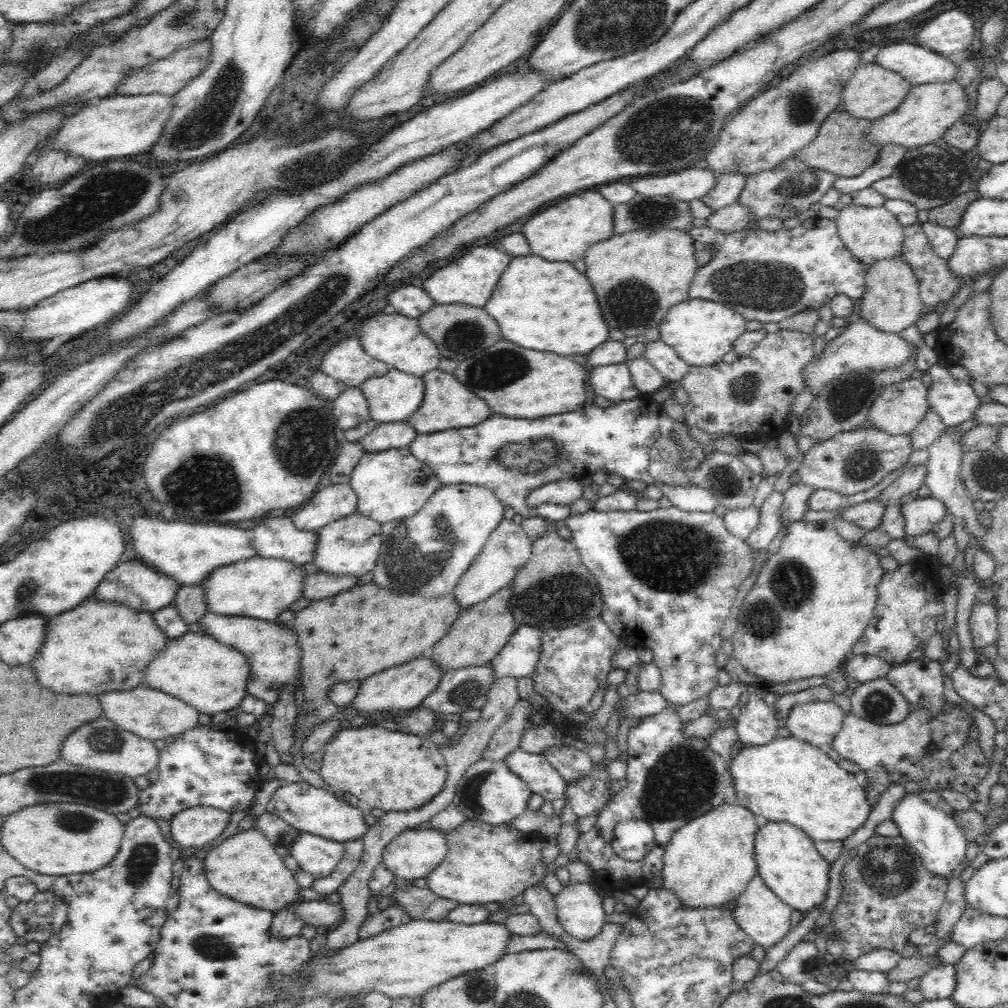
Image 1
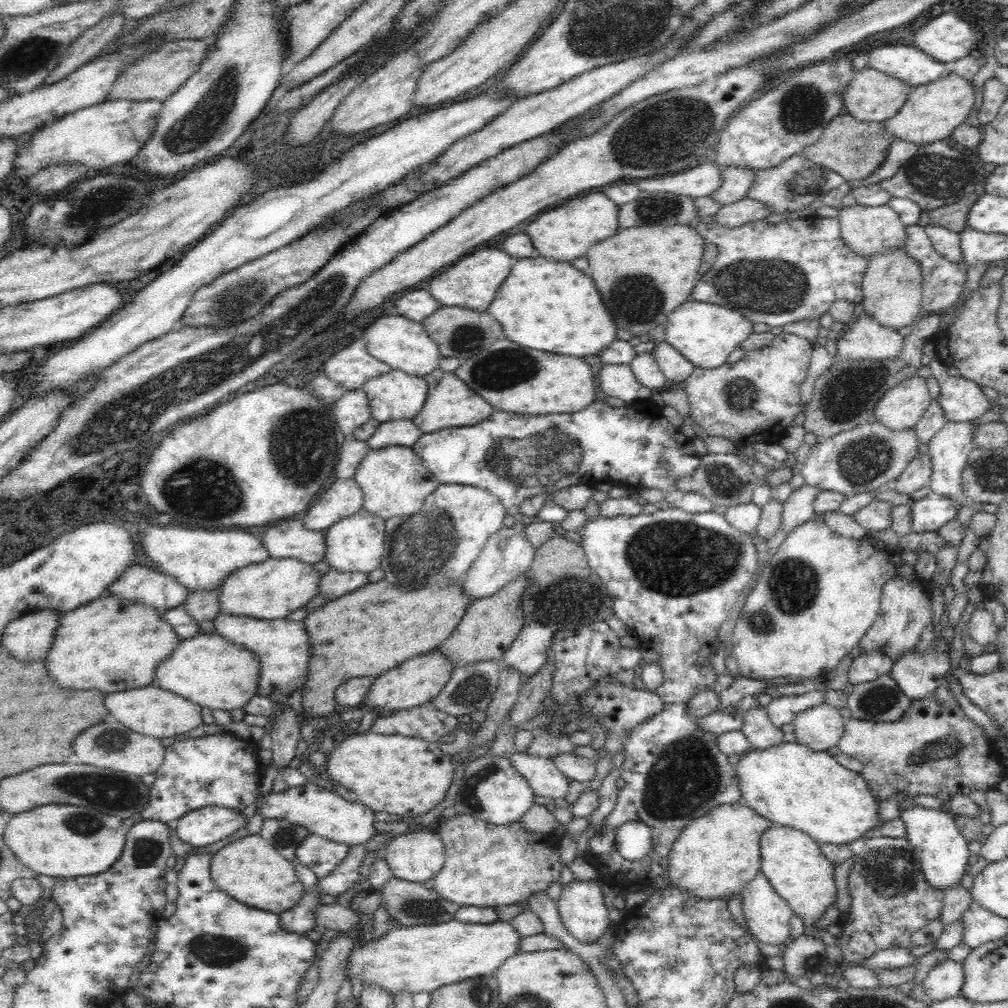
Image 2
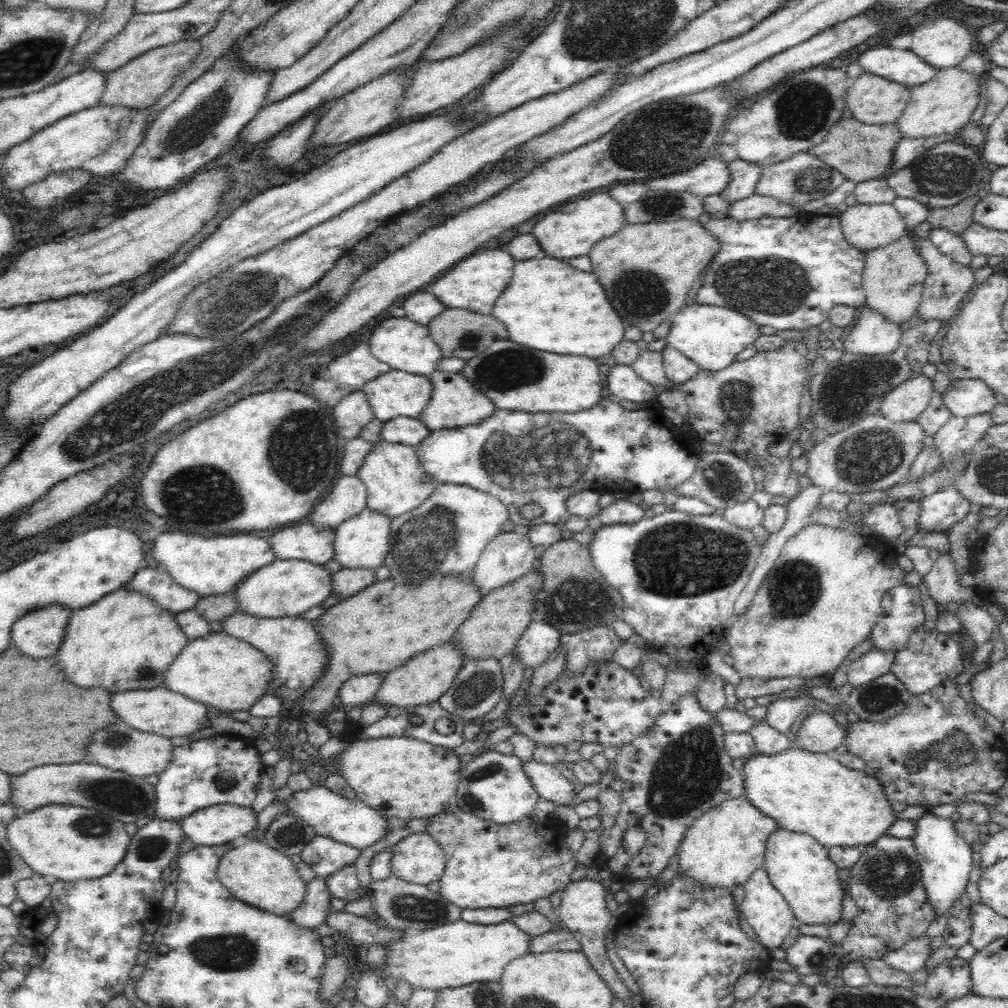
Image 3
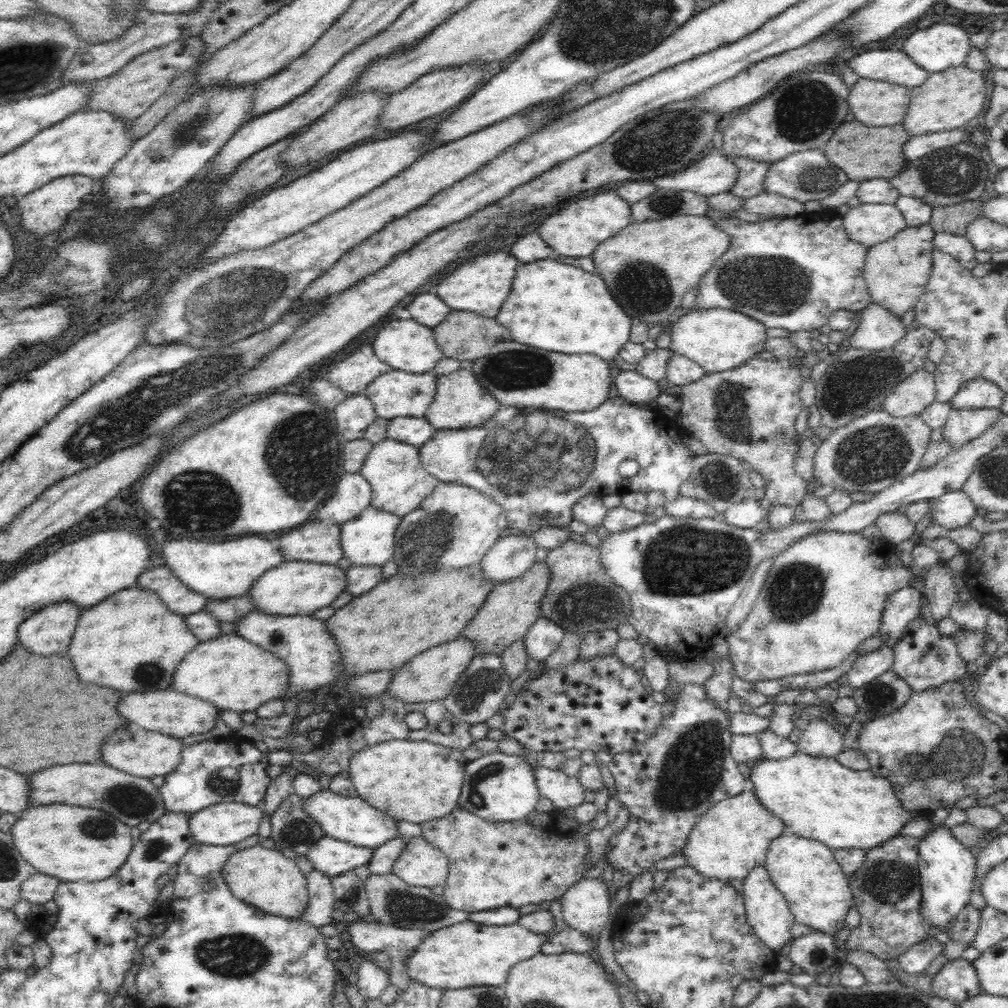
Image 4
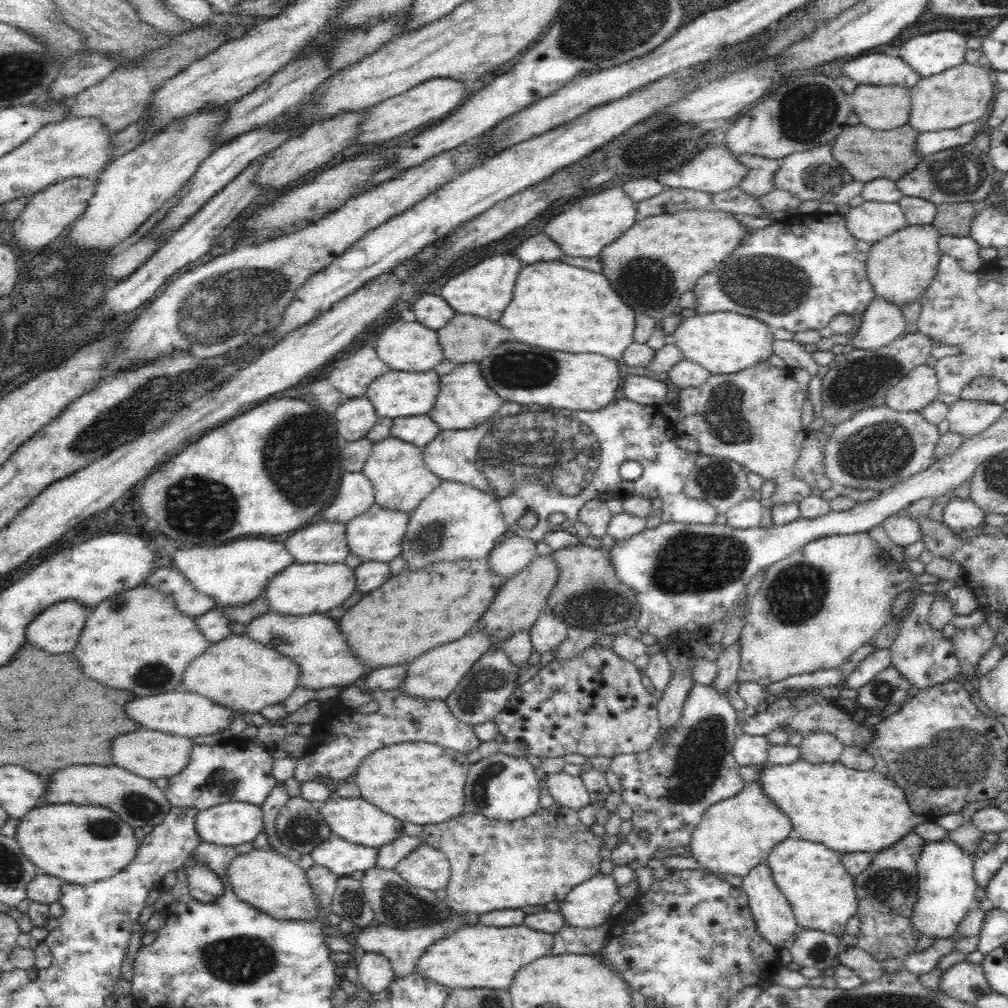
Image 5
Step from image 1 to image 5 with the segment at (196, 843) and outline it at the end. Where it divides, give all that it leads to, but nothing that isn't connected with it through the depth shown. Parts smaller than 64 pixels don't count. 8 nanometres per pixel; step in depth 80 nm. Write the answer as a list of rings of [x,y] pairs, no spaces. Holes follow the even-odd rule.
[[[230,801],[199,811],[194,828],[200,840],[218,846],[238,846],[254,840],[263,828],[261,805]]]

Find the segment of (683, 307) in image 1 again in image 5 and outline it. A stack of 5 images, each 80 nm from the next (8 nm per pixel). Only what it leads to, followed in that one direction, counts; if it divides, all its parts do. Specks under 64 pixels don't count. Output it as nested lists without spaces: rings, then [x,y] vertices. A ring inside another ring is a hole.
[[[729,310],[684,317],[669,339],[682,351],[683,358],[699,364],[712,375],[734,374],[767,360],[774,340],[773,329],[766,323]]]

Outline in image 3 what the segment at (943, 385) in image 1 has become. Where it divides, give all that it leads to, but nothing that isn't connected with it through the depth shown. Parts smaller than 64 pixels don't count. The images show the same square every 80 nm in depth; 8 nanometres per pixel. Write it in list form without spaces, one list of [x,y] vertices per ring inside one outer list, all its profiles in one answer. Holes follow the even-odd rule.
[[[962,378],[950,382],[948,390],[942,394],[942,401],[954,417],[989,413],[997,404],[994,391],[986,383]]]

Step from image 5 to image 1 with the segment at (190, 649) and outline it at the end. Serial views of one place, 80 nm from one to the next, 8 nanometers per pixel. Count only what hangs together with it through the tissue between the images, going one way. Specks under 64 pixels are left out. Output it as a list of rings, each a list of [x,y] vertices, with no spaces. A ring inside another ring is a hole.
[[[88,597],[72,610],[60,613],[48,617],[44,642],[38,654],[29,663],[38,676],[38,682],[44,684],[44,688],[60,694],[82,694],[82,692],[100,694],[100,692],[112,692],[112,690],[130,690],[142,685],[146,664],[154,656],[158,656],[162,648],[166,648],[170,639],[164,631],[157,628],[153,613],[137,611],[121,604],[98,601],[94,597]]]

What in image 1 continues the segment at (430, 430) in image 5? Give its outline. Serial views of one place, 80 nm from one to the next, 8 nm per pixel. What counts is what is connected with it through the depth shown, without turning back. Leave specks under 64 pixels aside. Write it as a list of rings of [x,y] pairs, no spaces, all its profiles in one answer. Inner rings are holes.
[[[406,422],[377,423],[366,436],[354,443],[360,443],[366,453],[375,453],[408,447],[416,435],[416,429]]]

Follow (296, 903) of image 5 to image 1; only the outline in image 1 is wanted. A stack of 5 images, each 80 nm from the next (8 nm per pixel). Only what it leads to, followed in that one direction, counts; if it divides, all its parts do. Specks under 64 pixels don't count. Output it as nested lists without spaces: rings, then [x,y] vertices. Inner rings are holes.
[[[257,828],[238,830],[215,848],[211,848],[203,861],[204,876],[212,888],[238,902],[274,913],[300,899],[296,896],[296,890],[300,886],[295,876],[284,865],[272,843]]]

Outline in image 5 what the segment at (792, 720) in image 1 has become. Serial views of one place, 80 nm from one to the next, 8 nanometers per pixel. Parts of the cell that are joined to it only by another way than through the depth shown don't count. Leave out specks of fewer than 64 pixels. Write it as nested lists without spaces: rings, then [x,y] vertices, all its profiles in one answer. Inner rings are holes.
[[[812,730],[803,735],[798,745],[800,757],[810,763],[832,763],[839,761],[844,744],[837,736],[823,730]]]

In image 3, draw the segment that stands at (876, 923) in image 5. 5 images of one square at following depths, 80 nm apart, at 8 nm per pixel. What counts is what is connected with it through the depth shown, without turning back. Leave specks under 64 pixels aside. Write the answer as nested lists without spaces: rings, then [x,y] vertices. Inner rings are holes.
[[[882,835],[872,844],[866,844],[856,864],[852,864],[848,890],[858,910],[840,942],[848,962],[880,959],[886,952],[924,936],[928,924],[936,918],[922,882],[917,856],[911,838]]]

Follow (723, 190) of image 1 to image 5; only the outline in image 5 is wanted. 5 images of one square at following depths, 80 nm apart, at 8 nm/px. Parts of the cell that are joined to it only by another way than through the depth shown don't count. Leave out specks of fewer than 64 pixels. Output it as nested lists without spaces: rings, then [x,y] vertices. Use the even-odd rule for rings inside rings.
[[[740,154],[735,156],[748,172],[740,180],[740,190],[750,196],[762,196],[772,190],[772,174],[778,170],[778,159],[763,158],[762,156],[750,156]]]

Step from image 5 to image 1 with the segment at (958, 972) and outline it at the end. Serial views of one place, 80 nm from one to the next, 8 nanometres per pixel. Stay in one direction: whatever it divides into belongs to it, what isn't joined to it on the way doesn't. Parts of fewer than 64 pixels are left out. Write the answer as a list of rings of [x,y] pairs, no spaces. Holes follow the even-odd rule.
[[[950,963],[932,968],[919,979],[920,986],[917,989],[922,993],[924,1000],[949,998],[957,984],[955,966]]]

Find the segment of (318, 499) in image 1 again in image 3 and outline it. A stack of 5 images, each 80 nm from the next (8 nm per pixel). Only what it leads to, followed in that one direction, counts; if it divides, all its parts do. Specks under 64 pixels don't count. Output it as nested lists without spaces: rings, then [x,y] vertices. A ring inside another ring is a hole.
[[[339,476],[306,520],[317,527],[338,527],[367,508],[367,489],[355,476]]]

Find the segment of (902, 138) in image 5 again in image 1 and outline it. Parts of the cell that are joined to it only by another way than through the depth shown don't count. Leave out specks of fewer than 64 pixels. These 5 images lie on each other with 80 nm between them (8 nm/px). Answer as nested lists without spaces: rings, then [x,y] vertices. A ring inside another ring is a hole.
[[[832,110],[820,124],[816,138],[800,151],[795,151],[792,158],[806,163],[810,168],[819,168],[836,176],[845,176],[846,178],[858,176],[862,170],[866,170],[870,164],[876,161],[882,148],[878,144],[866,141],[864,130],[870,124],[872,124],[871,120],[856,118],[845,110],[840,112]]]

